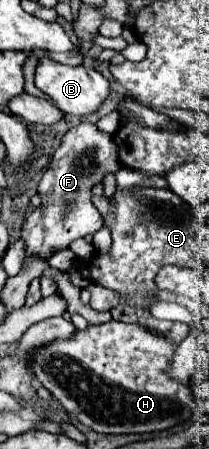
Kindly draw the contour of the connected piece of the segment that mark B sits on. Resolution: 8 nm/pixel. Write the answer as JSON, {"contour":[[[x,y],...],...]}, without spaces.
{"contour":[[[47,57],[45,61],[41,61],[41,65],[35,71],[35,87],[41,93],[45,93],[61,113],[69,117],[77,117],[77,119],[95,113],[103,105],[103,101],[109,97],[109,81],[95,69],[89,69],[83,65],[77,65],[77,67],[61,65]]]}

